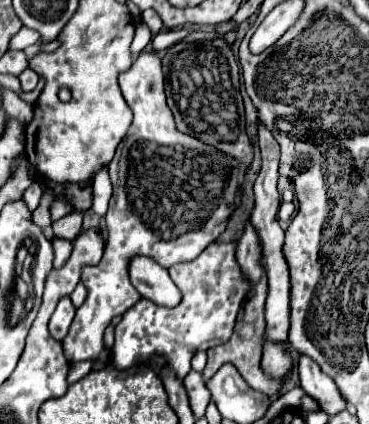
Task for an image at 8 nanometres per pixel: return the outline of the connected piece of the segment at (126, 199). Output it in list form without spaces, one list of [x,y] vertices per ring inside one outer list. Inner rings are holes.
[[[140,52],[136,62],[130,66],[130,70],[122,72],[118,76],[118,86],[122,90],[122,96],[126,104],[130,106],[134,120],[130,124],[130,130],[126,132],[126,138],[120,142],[112,162],[110,162],[110,180],[114,186],[114,194],[110,200],[110,208],[106,214],[106,226],[108,226],[108,242],[104,256],[98,266],[84,266],[81,273],[82,284],[86,286],[88,294],[84,304],[76,310],[74,322],[70,326],[70,332],[62,340],[64,356],[68,362],[80,362],[80,360],[96,360],[100,352],[104,350],[104,330],[112,322],[114,316],[124,314],[128,308],[132,308],[140,294],[134,290],[128,266],[130,258],[134,256],[148,256],[154,262],[158,262],[164,268],[170,268],[180,262],[194,260],[210,242],[214,242],[228,226],[228,218],[232,214],[234,196],[242,178],[242,166],[238,160],[230,158],[228,154],[218,152],[212,146],[202,144],[200,140],[182,134],[174,126],[174,116],[166,104],[164,94],[164,74],[160,66],[160,58],[154,52]]]

